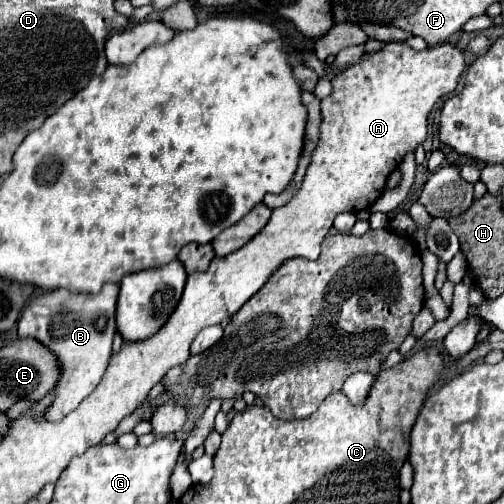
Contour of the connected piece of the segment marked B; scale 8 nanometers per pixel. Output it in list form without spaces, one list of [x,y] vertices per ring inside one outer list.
[[[116,283],[104,285],[104,289],[96,295],[70,295],[66,289],[58,289],[34,297],[22,311],[18,321],[18,337],[32,337],[40,341],[56,355],[60,365],[60,379],[56,381],[52,403],[46,409],[48,421],[60,421],[70,411],[74,411],[78,403],[94,391],[100,377],[104,375],[116,333],[116,299]]]

